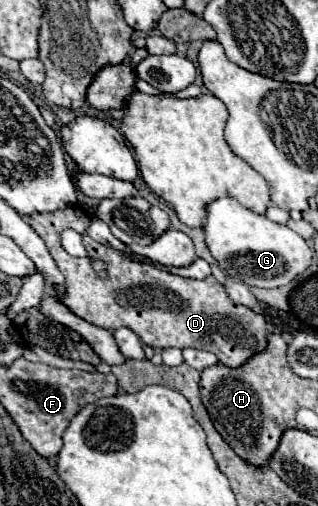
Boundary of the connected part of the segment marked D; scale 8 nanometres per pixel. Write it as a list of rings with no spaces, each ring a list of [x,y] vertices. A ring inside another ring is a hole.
[[[65,207],[59,211],[27,217],[27,223],[35,229],[39,237],[43,237],[51,257],[65,275],[67,293],[59,299],[75,315],[107,331],[115,331],[121,325],[129,327],[139,335],[139,339],[145,345],[153,349],[193,347],[211,351],[219,357],[219,363],[227,367],[241,367],[251,355],[267,347],[267,329],[263,315],[257,315],[249,307],[233,303],[225,293],[225,287],[219,285],[215,277],[209,275],[207,279],[201,281],[177,277],[157,267],[151,259],[143,255],[137,253],[127,255],[119,249],[95,243],[87,235],[89,221],[91,217],[81,207]],[[67,227],[83,233],[83,245],[87,249],[85,259],[71,257],[61,247],[59,235]],[[93,259],[101,259],[105,263],[107,267],[105,277],[97,277],[95,269],[91,267]]]

